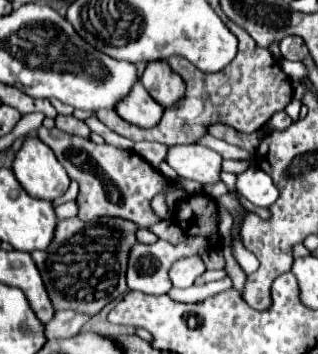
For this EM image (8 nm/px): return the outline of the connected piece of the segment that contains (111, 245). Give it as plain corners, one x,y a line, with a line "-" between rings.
78,217
64,219
58,223
54,231
54,239
50,241
50,247
46,251
32,251
32,259
42,275
42,281
46,285
48,297
54,303
56,311
62,309
72,309
84,315
98,315
110,301
122,297
128,287
126,287
126,265
128,265
128,253
130,247
136,243
134,233
138,227
126,219
114,219
114,217
100,217
90,223
80,221

